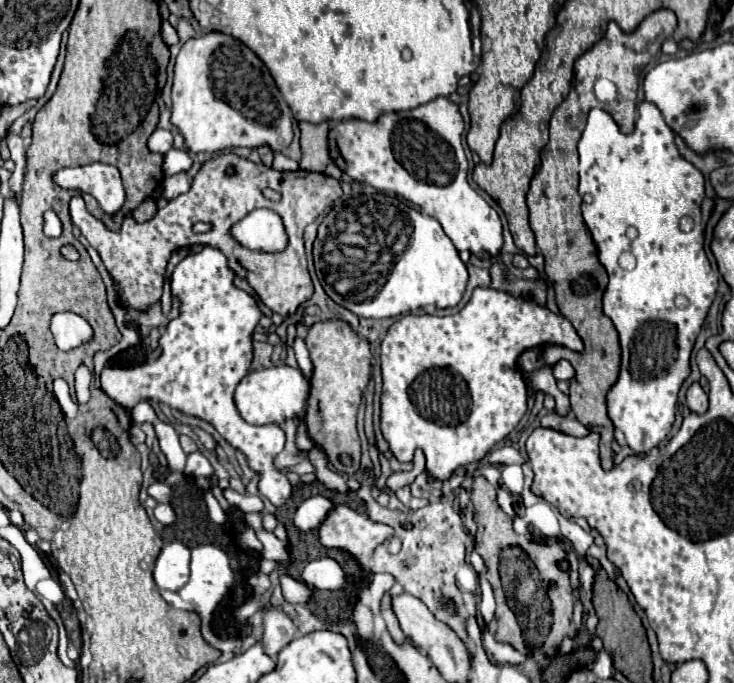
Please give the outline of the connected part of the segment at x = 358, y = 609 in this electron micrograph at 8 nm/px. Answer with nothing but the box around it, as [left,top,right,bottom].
[352,599,372,639]

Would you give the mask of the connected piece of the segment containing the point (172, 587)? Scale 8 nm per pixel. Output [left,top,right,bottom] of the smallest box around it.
[154,541,190,593]

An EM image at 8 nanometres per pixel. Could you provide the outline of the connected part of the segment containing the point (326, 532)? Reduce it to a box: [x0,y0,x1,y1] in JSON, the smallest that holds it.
[318,505,392,571]

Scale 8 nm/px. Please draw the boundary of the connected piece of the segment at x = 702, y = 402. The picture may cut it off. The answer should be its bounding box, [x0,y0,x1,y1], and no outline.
[688,383,708,413]

